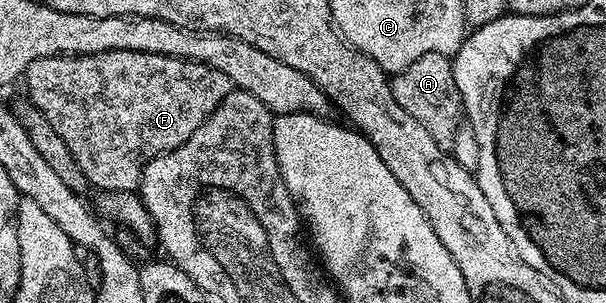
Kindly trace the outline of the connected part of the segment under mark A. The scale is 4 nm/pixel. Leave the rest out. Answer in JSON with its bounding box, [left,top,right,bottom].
[391,53,462,147]

